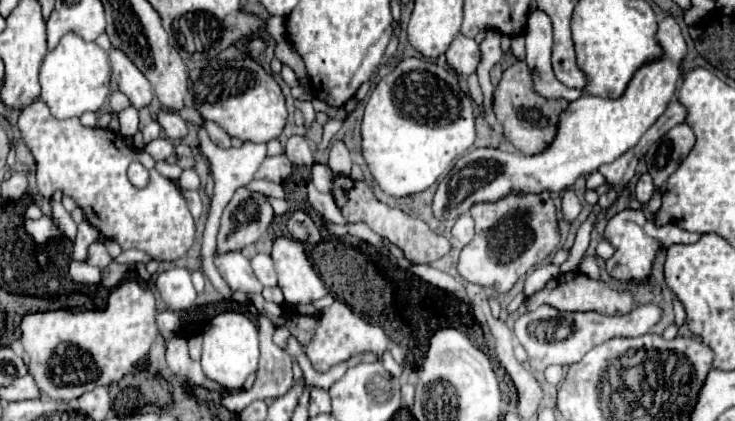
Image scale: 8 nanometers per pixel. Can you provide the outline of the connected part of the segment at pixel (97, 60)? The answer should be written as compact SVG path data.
M65 34L57 48L47 52L41 64L41 100L59 120L81 116L83 112L97 112L109 96L109 56L95 42L85 42L77 34Z

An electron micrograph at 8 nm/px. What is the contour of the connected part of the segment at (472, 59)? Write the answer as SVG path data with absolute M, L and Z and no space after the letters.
M459 34L449 50L445 52L447 56L447 64L457 72L457 74L463 74L463 76L469 76L475 72L479 60L481 60L481 52L479 52L479 46L473 38L467 38L463 34Z

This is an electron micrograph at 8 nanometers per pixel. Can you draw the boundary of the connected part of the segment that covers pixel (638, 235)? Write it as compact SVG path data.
M623 210L623 212L617 212L613 218L609 218L603 238L615 248L615 254L605 262L609 276L619 282L645 284L651 278L653 260L661 248L669 248L671 244L693 244L701 238L701 234L685 232L677 226L657 228L653 222L649 222L645 218L645 214L641 210Z

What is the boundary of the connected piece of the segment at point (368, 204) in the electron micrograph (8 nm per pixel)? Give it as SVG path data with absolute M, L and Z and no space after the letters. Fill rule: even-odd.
M337 178L335 186L333 186L333 196L335 196L335 202L337 202L341 214L345 216L345 220L349 224L365 222L373 232L377 232L377 234L389 238L393 244L397 244L405 252L405 256L415 264L431 264L431 262L439 260L441 256L449 254L449 250L451 250L451 242L445 236L433 232L425 222L379 202L375 198L373 190L363 180L355 182L349 178Z

